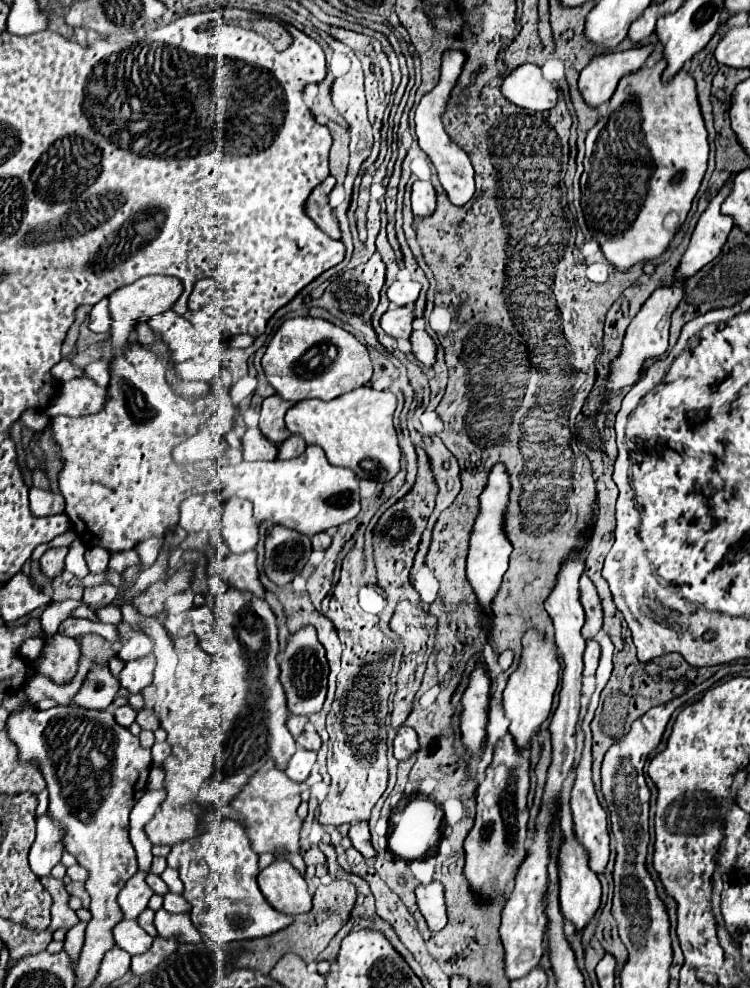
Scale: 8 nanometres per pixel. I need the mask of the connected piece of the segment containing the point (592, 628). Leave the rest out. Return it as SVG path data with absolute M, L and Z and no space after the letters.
M584 574L584 578L580 578L580 600L582 600L584 612L586 612L586 624L582 628L582 636L586 640L590 640L602 628L602 604L600 604L594 584L590 582L590 578L586 574Z

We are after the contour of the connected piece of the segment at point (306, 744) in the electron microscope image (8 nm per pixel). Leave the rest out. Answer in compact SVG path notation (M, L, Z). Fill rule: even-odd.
M304 732L296 742L304 750L314 750L314 752L320 750L320 736L316 732Z

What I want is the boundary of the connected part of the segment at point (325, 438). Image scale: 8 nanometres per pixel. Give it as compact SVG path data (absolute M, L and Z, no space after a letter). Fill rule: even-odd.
M370 386L346 392L330 402L324 400L302 400L286 412L286 428L304 436L308 444L318 444L326 460L334 466L350 468L358 480L370 478L376 482L392 480L400 470L400 446L396 430L392 424L392 414L396 410L396 396L392 392L376 392ZM364 460L376 464L374 472L362 468Z

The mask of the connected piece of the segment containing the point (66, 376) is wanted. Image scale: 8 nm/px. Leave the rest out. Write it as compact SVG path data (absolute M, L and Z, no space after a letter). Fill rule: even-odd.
M62 360L60 364L56 364L56 366L52 368L52 374L54 374L58 380L66 382L66 380L72 380L72 378L82 378L82 376L84 376L84 370L78 368L78 366L74 366L72 360Z

